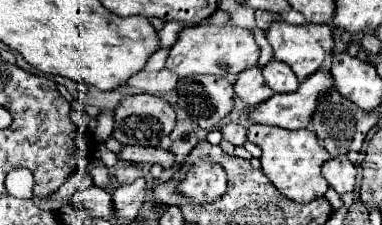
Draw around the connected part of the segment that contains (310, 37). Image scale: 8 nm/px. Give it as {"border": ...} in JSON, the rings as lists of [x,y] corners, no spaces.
{"border":[[[273,22],[271,28],[265,32],[265,38],[273,46],[275,58],[279,62],[285,62],[295,72],[299,82],[303,82],[307,76],[311,76],[323,64],[323,58],[327,54],[331,54],[333,48],[335,48],[331,28],[325,26],[325,24],[293,26],[293,24],[287,24],[287,22]]]}

